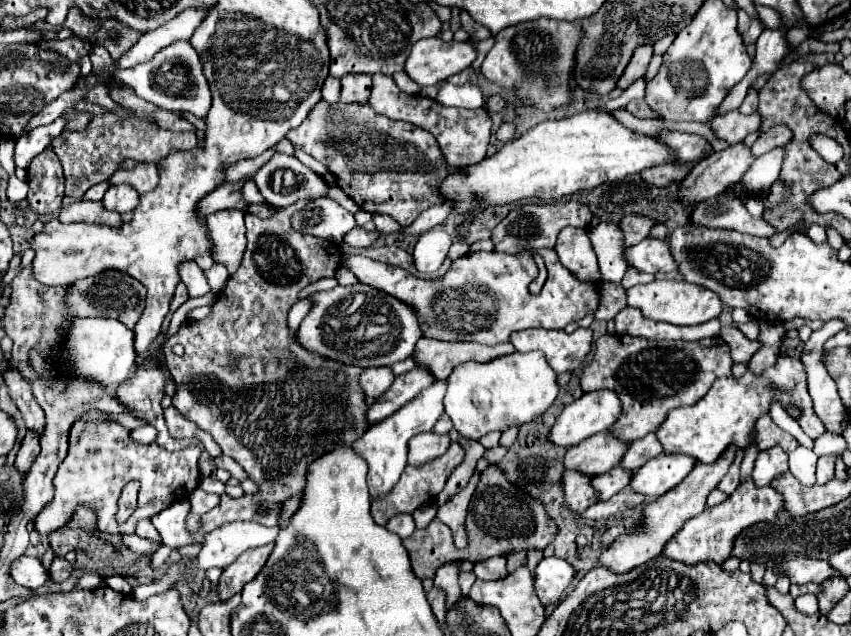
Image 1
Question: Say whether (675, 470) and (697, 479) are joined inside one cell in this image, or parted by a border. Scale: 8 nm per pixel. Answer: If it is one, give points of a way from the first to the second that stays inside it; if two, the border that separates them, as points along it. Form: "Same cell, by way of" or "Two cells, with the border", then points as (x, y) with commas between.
Two cells, with the border (653, 500), (658, 499), (662, 494), (669, 493), (671, 489), (674, 489), (674, 486), (681, 485), (685, 481), (686, 476), (694, 469), (697, 462)

